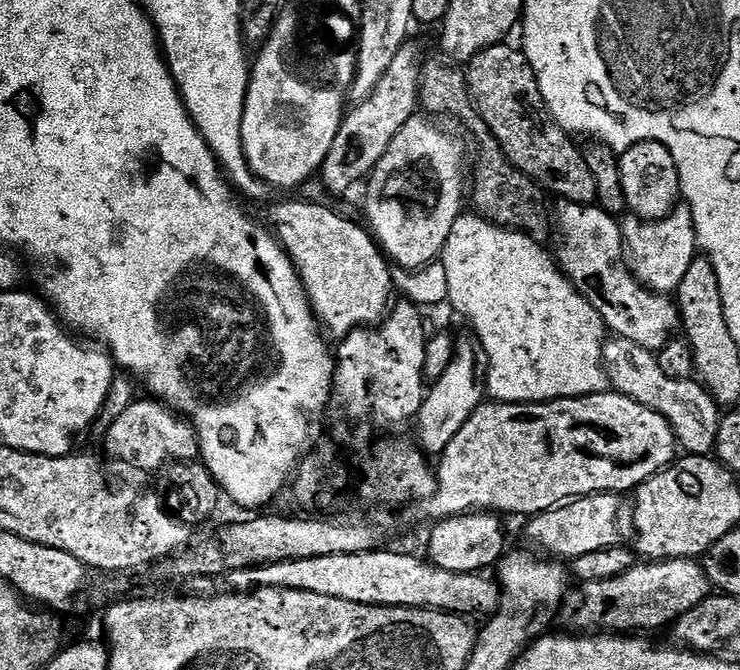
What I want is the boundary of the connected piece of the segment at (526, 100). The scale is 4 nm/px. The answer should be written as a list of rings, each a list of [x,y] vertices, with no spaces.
[[[508,42],[495,44],[468,61],[466,79],[473,104],[486,126],[490,126],[506,158],[522,174],[535,180],[545,193],[560,196],[556,198],[561,201],[595,205],[594,174],[590,174],[590,166],[586,166],[583,151],[576,149],[577,141],[544,107],[536,75],[524,51],[510,45]]]

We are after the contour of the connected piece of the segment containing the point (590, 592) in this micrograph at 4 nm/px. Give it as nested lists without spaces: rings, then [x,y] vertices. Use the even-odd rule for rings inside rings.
[[[696,558],[636,562],[629,572],[618,578],[602,582],[583,582],[578,587],[580,588],[573,587],[569,591],[558,617],[559,623],[568,627],[565,629],[576,634],[652,634],[648,632],[671,625],[710,595],[710,581],[705,565]]]

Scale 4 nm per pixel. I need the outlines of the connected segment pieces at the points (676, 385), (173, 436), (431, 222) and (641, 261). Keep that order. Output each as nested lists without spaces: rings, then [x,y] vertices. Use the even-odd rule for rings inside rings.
[[[612,338],[604,346],[604,368],[608,371],[611,387],[634,402],[645,404],[662,414],[676,435],[676,443],[689,456],[712,456],[722,419],[721,405],[695,379],[670,378],[661,369],[657,353],[646,350],[629,340]],[[685,448],[685,449],[684,449]]]
[[[155,398],[147,399],[137,399],[110,426],[106,435],[109,454],[133,464],[136,468],[141,468],[144,472],[156,472],[171,460],[199,461],[200,440],[196,437],[196,431],[193,430],[191,423],[173,412],[167,404],[161,404]]]
[[[423,115],[413,116],[402,130],[398,130],[398,134],[394,134],[394,142],[390,142],[386,154],[366,181],[368,193],[364,196],[363,219],[380,245],[380,251],[396,268],[415,270],[433,263],[443,253],[446,238],[450,238],[454,222],[462,215],[463,208],[460,207],[466,204],[465,141],[443,132],[436,124],[439,123]]]
[[[678,203],[673,211],[661,220],[635,223],[625,223],[622,228],[632,275],[653,292],[675,293],[686,275],[686,270],[690,270],[690,262],[698,258],[696,227],[687,204]]]

